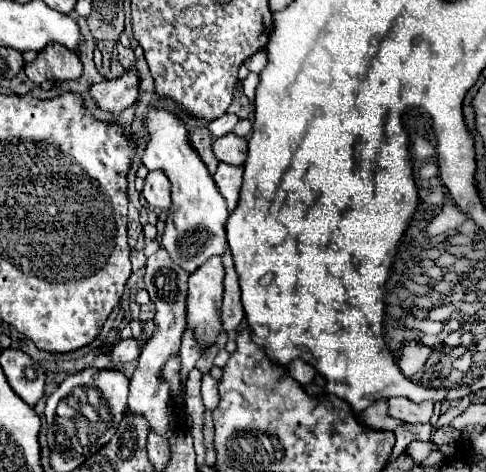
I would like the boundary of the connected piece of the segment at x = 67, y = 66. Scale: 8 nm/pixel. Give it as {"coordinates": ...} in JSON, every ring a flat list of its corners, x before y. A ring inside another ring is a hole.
{"coordinates":[[52,42,44,50,38,52,36,60,24,66,24,72,34,82,44,80,56,80,64,82,68,78,80,78,82,76,82,62,76,52]]}

